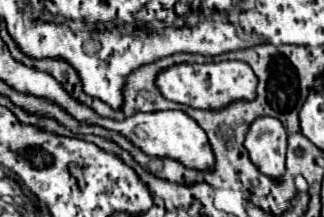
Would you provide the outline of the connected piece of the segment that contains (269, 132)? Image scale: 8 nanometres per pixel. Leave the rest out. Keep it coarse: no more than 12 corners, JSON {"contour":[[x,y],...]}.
{"contour":[[260,117],[244,147],[260,173],[282,177],[286,131]]}

